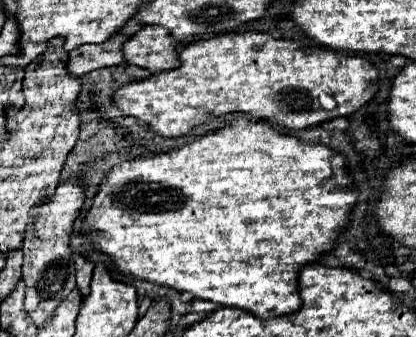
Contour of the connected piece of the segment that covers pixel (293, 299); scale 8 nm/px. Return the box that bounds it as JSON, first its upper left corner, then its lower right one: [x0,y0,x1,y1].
[82,117,356,319]

